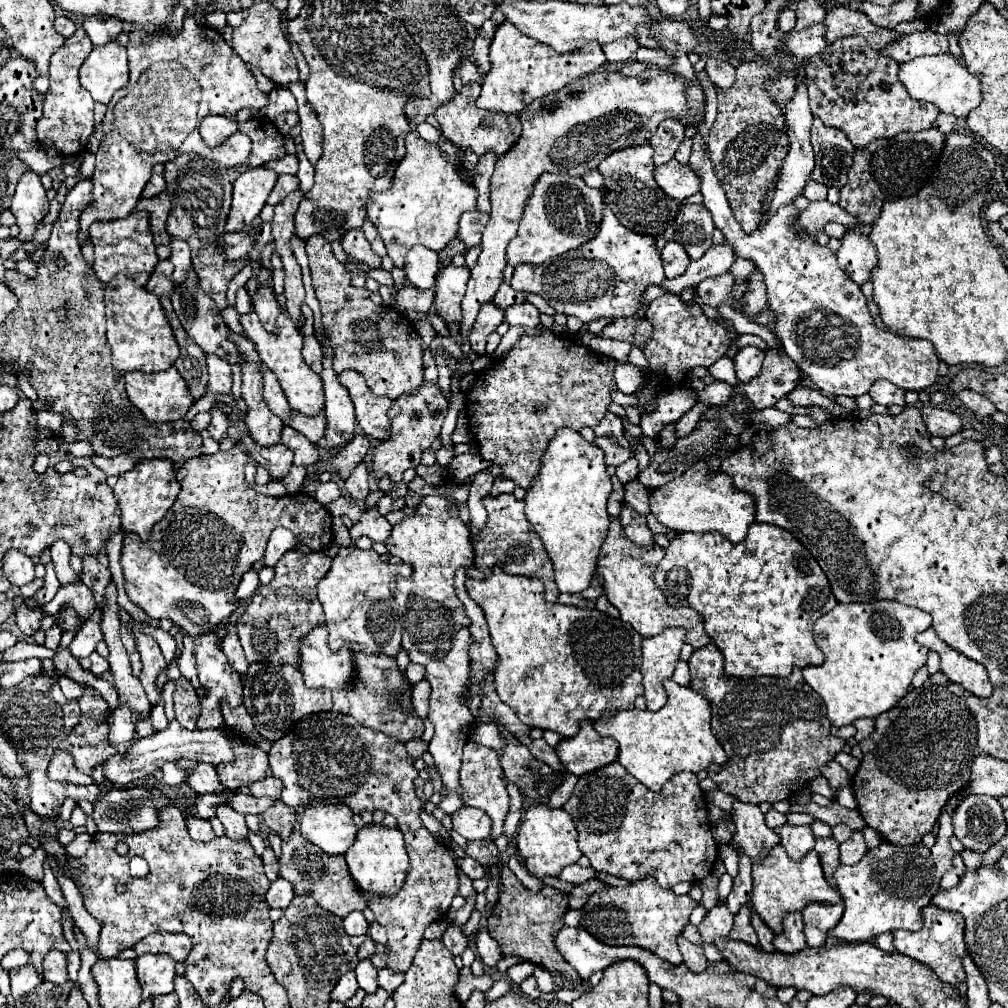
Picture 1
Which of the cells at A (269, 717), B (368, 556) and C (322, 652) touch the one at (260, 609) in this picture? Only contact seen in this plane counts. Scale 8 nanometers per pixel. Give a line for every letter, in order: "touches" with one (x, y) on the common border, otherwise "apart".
A: touches (274, 663)
B: touches (317, 594)
C: touches (302, 638)

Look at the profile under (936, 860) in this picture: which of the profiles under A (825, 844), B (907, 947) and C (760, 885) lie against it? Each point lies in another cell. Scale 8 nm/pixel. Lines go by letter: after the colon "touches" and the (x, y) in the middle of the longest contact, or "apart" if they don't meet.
A: touches (833, 877)
B: touches (921, 919)
C: touches (840, 894)

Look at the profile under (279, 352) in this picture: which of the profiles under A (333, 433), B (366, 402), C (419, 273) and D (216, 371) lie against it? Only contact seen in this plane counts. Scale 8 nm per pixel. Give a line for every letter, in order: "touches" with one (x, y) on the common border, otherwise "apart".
A: touches (323, 390)
B: apart
C: apart
D: apart

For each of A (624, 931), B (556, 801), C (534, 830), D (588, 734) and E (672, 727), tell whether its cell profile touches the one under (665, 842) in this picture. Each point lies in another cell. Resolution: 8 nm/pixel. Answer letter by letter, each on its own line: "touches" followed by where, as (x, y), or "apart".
A: touches (655, 881)
B: touches (572, 792)
C: touches (575, 827)
D: touches (597, 768)
E: touches (643, 783)

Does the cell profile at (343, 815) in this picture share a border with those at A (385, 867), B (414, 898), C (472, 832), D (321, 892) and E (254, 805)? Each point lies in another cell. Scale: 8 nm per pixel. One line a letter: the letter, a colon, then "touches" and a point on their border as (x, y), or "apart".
A: touches (352, 843)
B: touches (332, 803)
C: apart
D: touches (316, 845)
E: apart

